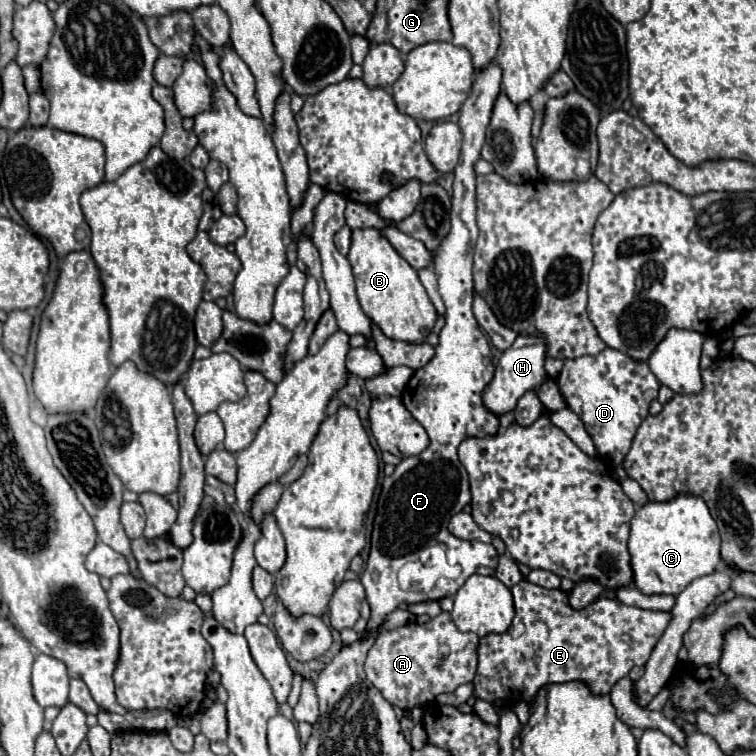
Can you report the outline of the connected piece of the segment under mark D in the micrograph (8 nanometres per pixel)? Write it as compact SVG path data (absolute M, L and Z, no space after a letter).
M605 348L597 356L565 360L557 384L567 408L573 410L585 424L585 430L595 442L599 456L613 466L619 466L625 460L635 432L649 416L649 406L661 388L659 380L647 364L635 362L613 348Z

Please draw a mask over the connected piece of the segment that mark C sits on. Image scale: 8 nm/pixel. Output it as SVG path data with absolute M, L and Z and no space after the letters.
M677 496L671 502L647 502L631 520L629 554L633 584L647 596L677 596L695 578L713 574L721 562L719 532L707 504L699 496Z

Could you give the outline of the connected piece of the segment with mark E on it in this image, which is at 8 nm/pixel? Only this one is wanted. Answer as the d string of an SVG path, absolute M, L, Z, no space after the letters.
M527 580L511 588L515 598L512 626L525 624L525 632L513 638L509 630L501 636L485 636L477 648L479 664L473 678L475 692L467 704L485 700L489 704L501 700L503 708L513 708L519 702L533 704L543 686L563 682L583 682L591 694L609 694L613 684L629 674L633 666L643 666L657 640L673 618L671 612L643 610L627 606L611 598L597 598L589 606L575 610L569 604L569 594L561 588L549 590Z

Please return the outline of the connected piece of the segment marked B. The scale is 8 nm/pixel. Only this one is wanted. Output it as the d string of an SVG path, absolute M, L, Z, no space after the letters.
M377 228L353 230L349 262L353 266L353 276L357 284L357 296L363 312L373 324L391 340L401 340L407 344L425 344L427 336L433 332L437 312L429 300L423 284L419 282L417 270L403 260L397 250L379 236Z

